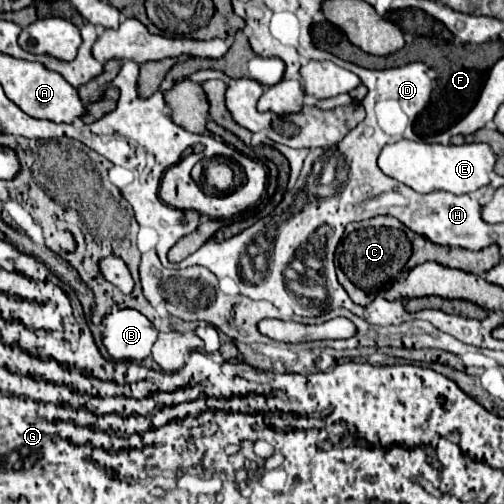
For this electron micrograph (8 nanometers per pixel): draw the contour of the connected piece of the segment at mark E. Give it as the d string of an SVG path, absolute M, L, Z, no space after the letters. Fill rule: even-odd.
M400 139L386 145L380 151L378 167L388 177L412 187L418 193L448 191L454 195L472 193L490 183L490 173L496 163L496 155L486 143L464 143L464 145L430 145L410 139Z

